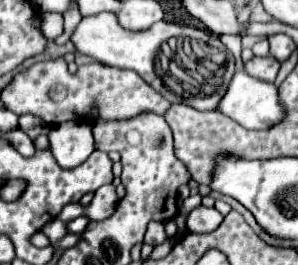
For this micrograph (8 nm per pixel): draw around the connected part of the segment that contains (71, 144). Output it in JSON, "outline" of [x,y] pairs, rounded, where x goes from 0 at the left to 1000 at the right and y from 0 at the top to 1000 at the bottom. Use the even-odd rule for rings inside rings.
{"outline":[[[205,464],[164,494],[171,570],[211,638],[272,623],[312,570],[312,502],[299,464]]]}

